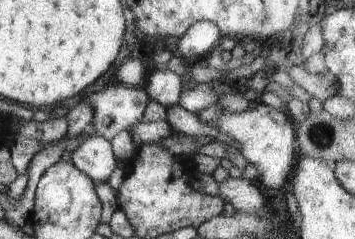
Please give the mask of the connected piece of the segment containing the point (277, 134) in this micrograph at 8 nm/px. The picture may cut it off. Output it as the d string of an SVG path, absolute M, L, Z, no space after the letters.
M265 103L255 106L253 110L245 110L241 114L219 108L217 104L211 104L203 110L199 110L196 116L199 121L214 126L217 130L225 132L229 138L233 138L239 144L241 154L249 164L257 167L257 180L260 186L281 190L287 182L287 175L293 172L295 166L296 132L294 123L278 108Z

